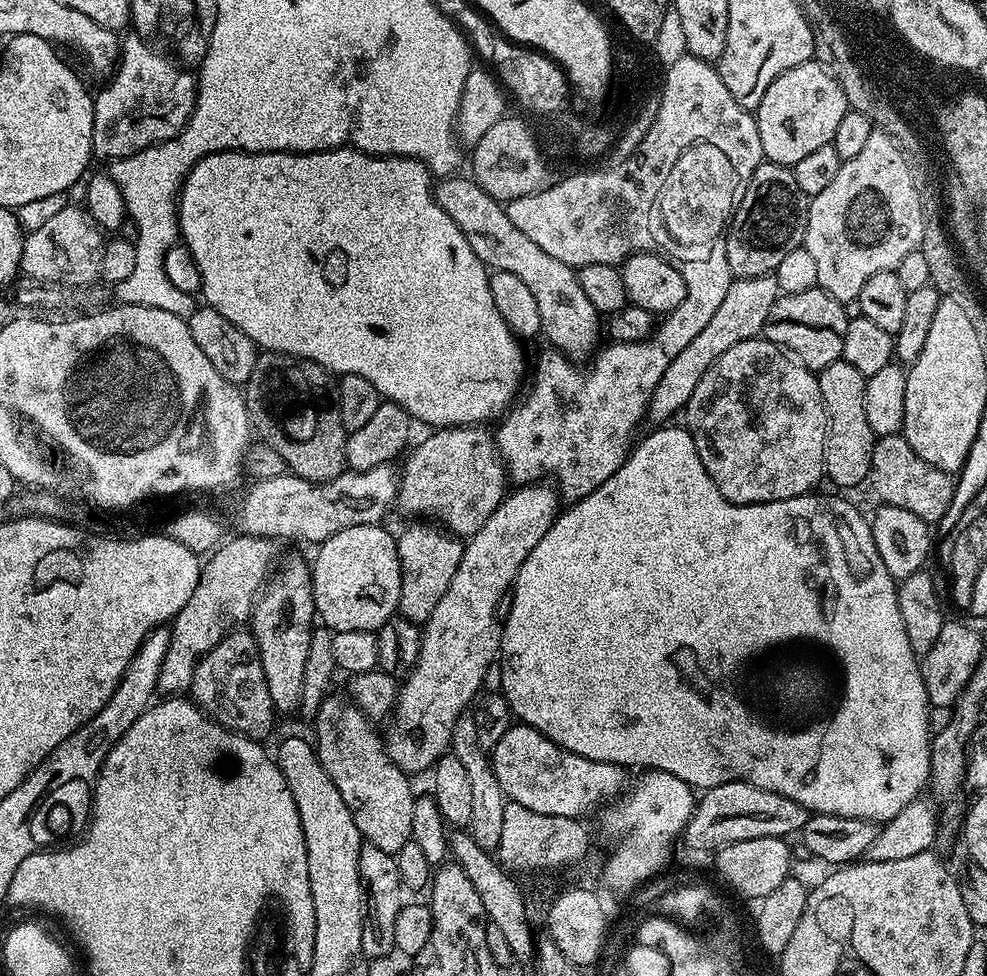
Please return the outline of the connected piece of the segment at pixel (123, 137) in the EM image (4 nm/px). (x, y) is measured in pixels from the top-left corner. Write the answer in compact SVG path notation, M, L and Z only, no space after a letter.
M140 34L125 35L120 45L120 62L108 84L95 93L92 151L109 161L138 154L155 144L173 140L188 125L196 105L198 80L175 55L163 52Z

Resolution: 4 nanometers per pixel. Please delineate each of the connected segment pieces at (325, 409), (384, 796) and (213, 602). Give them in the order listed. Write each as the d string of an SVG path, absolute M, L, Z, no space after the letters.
M261 351L250 378L242 386L253 433L282 454L291 475L315 484L338 478L346 471L348 463L346 442L349 433L342 426L336 385L333 373L318 366L318 362L281 352Z
M329 694L328 697L322 702L322 706L316 711L314 717L314 723L316 723L316 736L314 735L314 743L316 745L316 753L318 758L322 762L322 766L326 770L326 774L330 778L330 782L334 782L334 786L338 786L338 794L342 794L342 802L348 804L348 808L352 812L352 817L354 818L354 826L358 826L361 837L367 843L378 846L378 850L386 850L387 852L396 853L398 850L402 850L402 846L406 846L406 842L412 838L412 823L414 822L414 802L416 801L416 796L414 791L412 792L412 784L410 781L409 773L404 772L390 757L388 756L387 747L382 739L381 733L375 732L372 729L373 721L362 711L358 705L356 705L347 695L341 694L341 696L336 696L336 694Z
M243 534L233 537L233 540L225 539L203 561L200 581L194 594L190 594L190 602L186 602L186 606L182 606L182 610L178 610L178 614L170 621L170 646L166 646L162 674L158 674L158 689L161 693L184 694L191 689L200 657L209 652L229 629L243 625L240 623L243 620L245 623L251 617L256 598L277 563L275 539Z

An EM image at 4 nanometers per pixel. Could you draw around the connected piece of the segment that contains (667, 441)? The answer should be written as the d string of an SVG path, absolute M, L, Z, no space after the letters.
M660 426L652 432L644 441L637 443L629 451L624 465L598 490L594 490L586 498L575 501L568 509L561 511L553 520L550 530L542 534L542 542L530 550L526 562L522 562L520 572L516 575L516 583L510 592L512 605L508 608L508 617L502 620L500 634L500 654L498 657L498 672L500 668L499 691L508 700L512 708L512 715L521 724L529 724L534 730L538 730L546 738L550 738L558 746L570 750L574 754L582 754L582 758L590 758L607 764L627 766L629 769L655 770L674 774L674 778L682 778L694 790L707 790L714 786L722 786L726 782L741 780L750 782L754 786L762 786L762 790L774 790L774 794L782 794L786 798L794 798L807 808L809 813L822 816L841 816L842 818L862 818L863 820L875 820L883 822L894 818L898 810L902 810L911 800L917 799L920 792L930 780L930 746L932 745L933 733L928 727L928 713L930 705L926 686L922 682L920 662L910 646L910 638L906 638L906 626L902 622L902 610L898 610L898 594L896 593L898 581L886 570L886 562L878 558L878 550L874 546L872 537L872 525L854 505L848 500L839 500L836 496L795 496L778 502L766 502L765 504L735 504L730 502L714 486L714 478L702 466L702 458L694 446L694 438L689 434L687 427L668 428L672 426Z

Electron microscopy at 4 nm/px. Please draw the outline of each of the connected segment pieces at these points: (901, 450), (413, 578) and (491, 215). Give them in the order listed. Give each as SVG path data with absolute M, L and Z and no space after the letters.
M902 434L877 439L872 459L871 484L880 504L902 506L902 510L918 514L918 518L922 518L929 526L936 526L946 510L950 509L956 488L953 477L938 470L938 466L930 466L930 462L918 458L918 454L910 450L910 442L906 442Z
M408 522L396 536L396 549L400 563L399 615L423 625L434 614L434 606L442 602L442 594L450 590L450 578L462 562L464 544L447 528L436 522Z
M453 174L441 179L435 185L434 191L438 206L442 206L442 210L446 210L450 218L454 218L458 230L466 234L466 242L470 242L470 250L478 254L481 265L506 274L518 274L518 278L522 278L522 283L532 291L538 305L538 315L542 318L540 330L543 339L548 339L552 343L549 345L555 351L562 352L569 358L591 357L597 347L596 339L602 336L602 316L594 310L594 306L590 306L590 298L586 298L586 293L582 291L582 285L576 277L577 269L570 267L566 262L558 262L558 258L546 254L546 250L540 249L530 238L526 238L526 234L522 234L522 230L518 230L518 226L510 222L505 205L490 194L486 194L486 190L482 190L482 186L478 186L476 181L467 175Z

